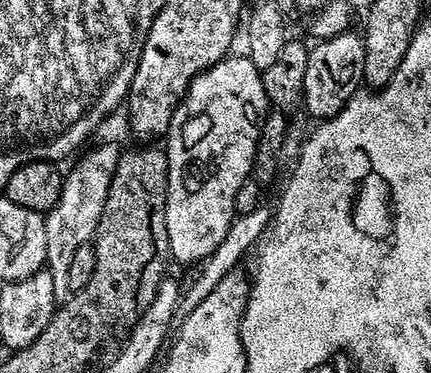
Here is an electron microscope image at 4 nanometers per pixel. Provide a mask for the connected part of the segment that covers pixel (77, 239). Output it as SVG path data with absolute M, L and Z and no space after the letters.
M99 144L92 152L87 152L75 164L75 169L66 173L63 182L63 193L53 206L51 212L46 213L45 234L47 235L47 250L53 257L53 271L55 274L55 299L62 302L70 300L72 292L69 290L69 265L73 262L73 253L77 246L88 243L94 237L101 210L105 210L105 198L109 194L109 182L113 182L113 174L117 170L117 162L121 155L121 148L115 144Z

